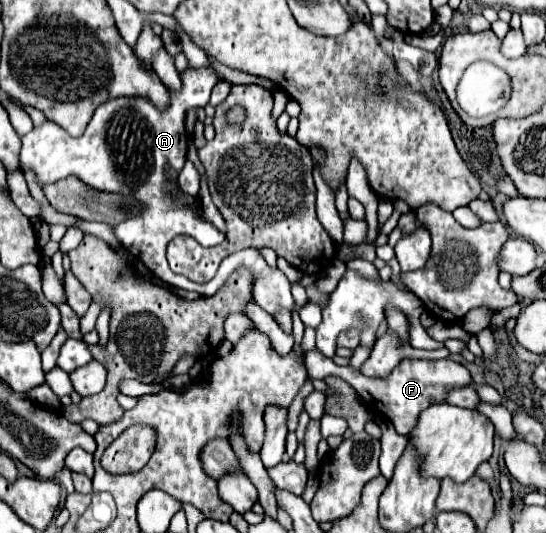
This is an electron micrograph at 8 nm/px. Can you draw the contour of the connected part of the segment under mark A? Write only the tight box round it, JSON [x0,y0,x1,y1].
[19,67,301,315]

